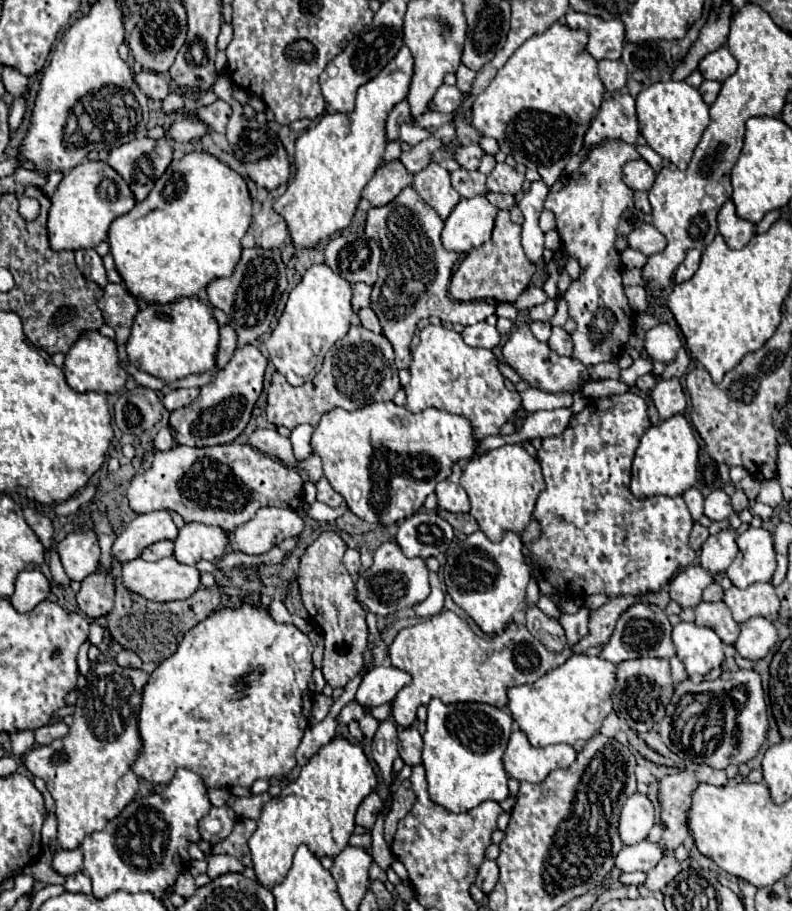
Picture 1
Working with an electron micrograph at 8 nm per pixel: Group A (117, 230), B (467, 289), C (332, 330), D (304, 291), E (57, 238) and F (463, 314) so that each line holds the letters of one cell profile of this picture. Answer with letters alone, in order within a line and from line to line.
A
B
C D
E
F

